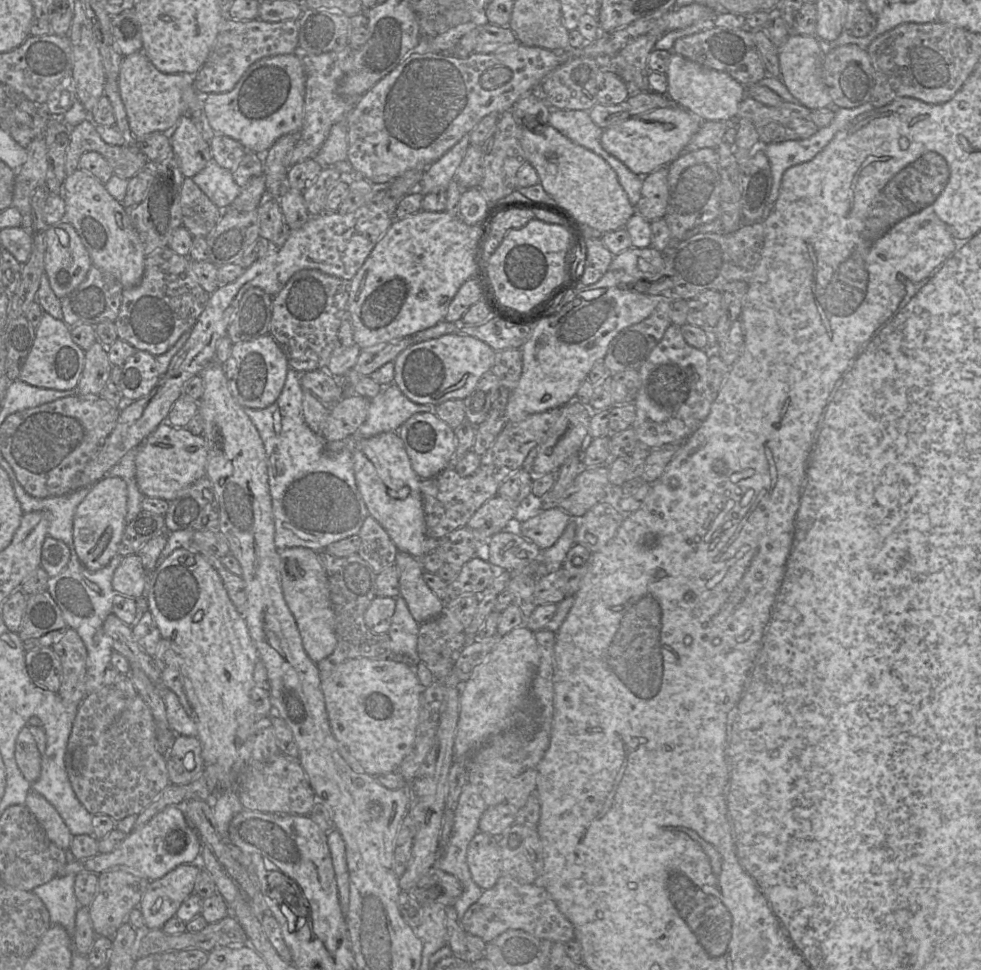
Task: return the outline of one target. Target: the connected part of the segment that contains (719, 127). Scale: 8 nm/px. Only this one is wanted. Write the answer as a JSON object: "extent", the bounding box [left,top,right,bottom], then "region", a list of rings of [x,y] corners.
{"extent":[683,121,737,153],"region":[[[703,121],[699,130],[691,137],[683,153],[700,148],[716,148],[723,141],[733,145],[736,134],[737,125],[732,122]]]}

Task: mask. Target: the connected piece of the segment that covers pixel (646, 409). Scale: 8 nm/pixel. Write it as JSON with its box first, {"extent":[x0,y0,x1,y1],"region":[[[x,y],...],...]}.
{"extent":[632,323,715,449],"region":[[[671,323],[666,329],[646,362],[638,369],[641,386],[634,401],[636,418],[632,428],[641,443],[656,449],[670,443],[684,442],[705,420],[715,398],[709,380],[709,351],[689,345],[682,335],[681,326]]]}

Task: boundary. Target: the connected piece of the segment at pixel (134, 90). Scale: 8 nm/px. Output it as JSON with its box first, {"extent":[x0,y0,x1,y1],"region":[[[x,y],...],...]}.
{"extent":[117,51,193,140],"region":[[[143,51],[123,56],[117,83],[130,130],[136,140],[155,131],[170,132],[180,117],[188,114],[182,100],[182,90],[192,82],[193,76],[160,72]]]}

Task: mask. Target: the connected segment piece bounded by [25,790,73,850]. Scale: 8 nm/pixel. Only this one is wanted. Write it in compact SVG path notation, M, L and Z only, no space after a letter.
M34 790L27 794L25 805L44 829L47 837L59 848L69 850L73 835L54 806Z

